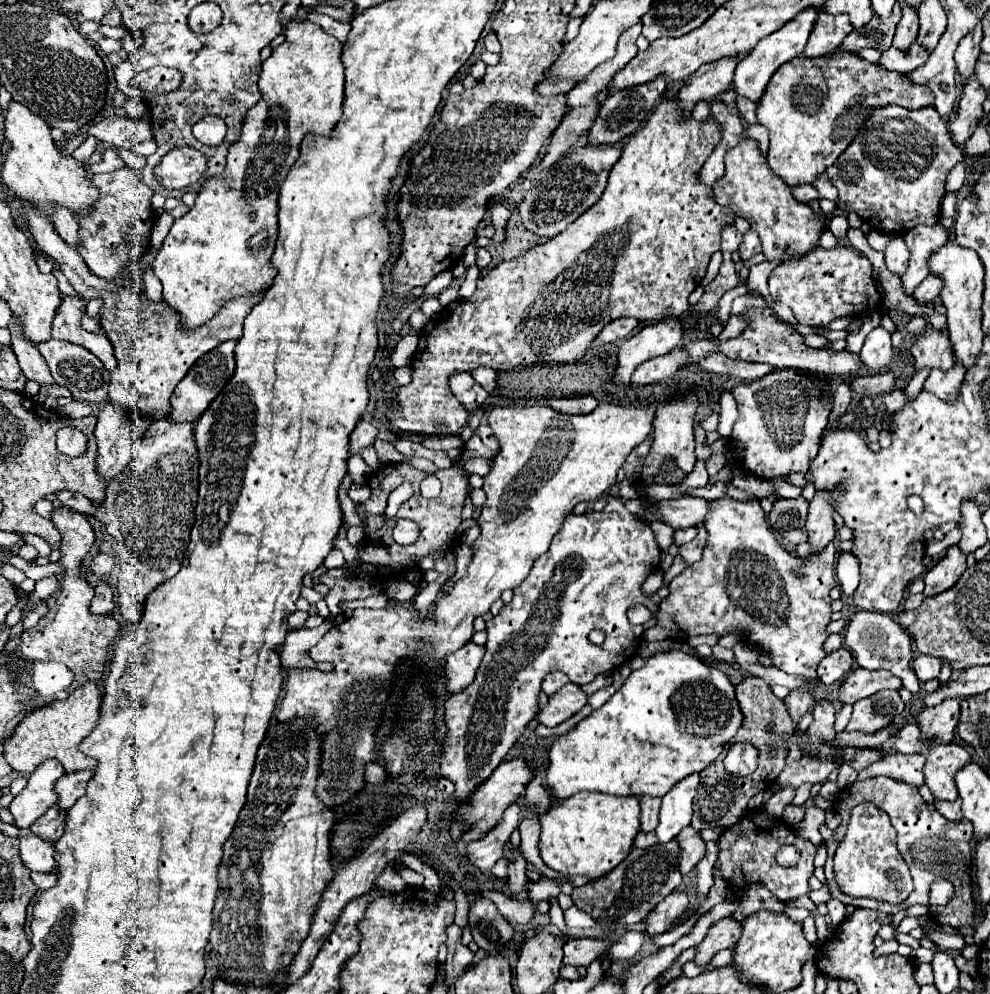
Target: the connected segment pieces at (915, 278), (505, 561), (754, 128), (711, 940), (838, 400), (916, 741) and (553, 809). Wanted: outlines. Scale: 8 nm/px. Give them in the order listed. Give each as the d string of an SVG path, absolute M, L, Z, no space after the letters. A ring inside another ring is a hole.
M935 223L931 227L919 225L907 231L903 237L911 251L911 259L909 259L909 269L901 277L901 281L903 281L905 293L913 295L913 289L929 275L927 259L931 259L931 255L949 241L949 229L945 229L941 223Z
M599 403L599 407L587 415L563 415L547 405L509 405L509 407L495 407L489 415L489 427L493 429L493 435L499 439L499 453L497 457L493 459L493 465L491 465L491 471L489 475L485 477L485 485L483 485L483 491L487 493L487 501L481 509L481 517L479 517L479 527L481 527L481 535L477 537L475 545L473 545L473 563L469 565L467 569L467 577L459 579L453 589L449 593L441 593L441 597L437 599L437 607L435 607L435 619L425 619L425 621L419 621L413 613L401 605L401 603L391 603L383 609L355 609L351 617L347 617L343 623L339 625L333 625L325 635L323 639L311 647L309 655L315 663L329 663L333 665L331 671L321 671L321 669L313 669L313 671L287 671L287 679L285 679L285 697L281 701L281 709L279 709L279 715L277 719L279 721L287 721L287 719L293 719L295 715L299 717L307 717L311 721L317 721L319 723L319 731L325 733L325 739L323 739L323 767L321 767L321 775L319 775L319 783L317 783L317 797L323 799L323 803L327 807L337 807L337 805L343 805L353 793L361 791L363 789L363 765L367 761L375 761L377 755L375 755L375 729L377 729L377 723L379 723L379 717L381 717L381 711L383 711L383 705L385 705L385 699L387 699L387 693L389 693L389 687L393 683L393 669L395 665L400 663L416 663L418 665L427 665L429 669L445 665L445 659L449 656L449 653L453 653L455 649L463 647L471 635L473 635L473 619L477 615L483 615L489 611L491 603L495 599L501 597L501 593L505 589L513 589L517 587L525 577L527 573L531 571L535 559L539 559L539 555L545 555L549 551L549 543L553 539L553 535L561 529L565 517L571 513L571 509L581 503L581 501L595 501L599 499L601 495L605 495L613 485L615 485L615 475L617 475L617 469L625 463L627 455L641 443L645 441L645 437L653 431L653 419L655 419L655 407L653 405L615 405L615 403Z
M747 125L745 135L759 143L759 151L763 151L763 157L765 157L767 149L769 149L769 133L767 133L767 129L763 125Z
M725 917L721 921L717 921L715 925L709 927L709 933L705 935L703 943L699 945L695 963L705 965L715 957L717 951L727 949L727 947L735 947L741 933L743 933L743 925L737 919Z
M841 383L841 385L837 387L837 391L835 391L835 405L833 405L833 411L831 411L831 417L829 417L829 427L827 427L827 431L833 429L833 427L837 427L837 421L839 421L839 417L847 411L849 401L851 401L851 389L849 389L847 383Z
M907 723L895 737L895 749L901 753L925 753L929 747L929 743L923 743L917 723Z
M577 793L571 799L563 799L563 803L551 803L547 813L541 815L541 839L539 851L547 867L563 873L563 875L587 875L589 879L599 879L617 867L631 851L633 839L639 833L639 797L609 797L603 793Z

